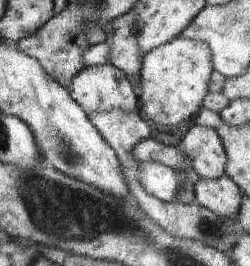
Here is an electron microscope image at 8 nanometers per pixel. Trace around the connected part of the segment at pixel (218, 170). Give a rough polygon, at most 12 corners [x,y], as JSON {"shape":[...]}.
{"shape":[[195,124],[180,145],[194,173],[224,176],[226,153],[216,130]]}

